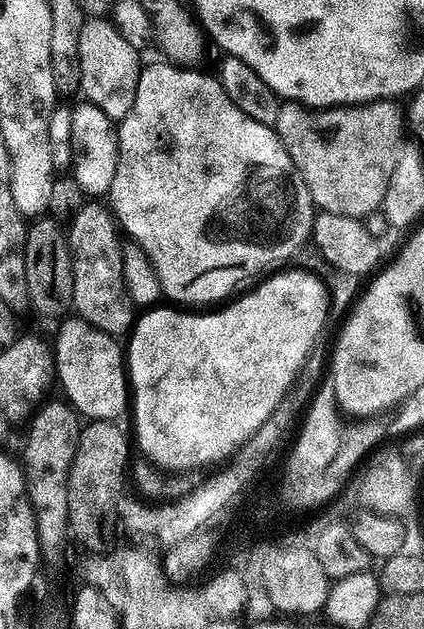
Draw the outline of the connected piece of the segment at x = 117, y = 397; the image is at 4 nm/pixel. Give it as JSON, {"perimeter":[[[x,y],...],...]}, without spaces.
{"perimeter":[[[66,317],[59,323],[62,324],[52,338],[53,374],[62,386],[65,402],[87,420],[117,420],[117,415],[128,407],[128,372],[119,340],[77,317]]]}

